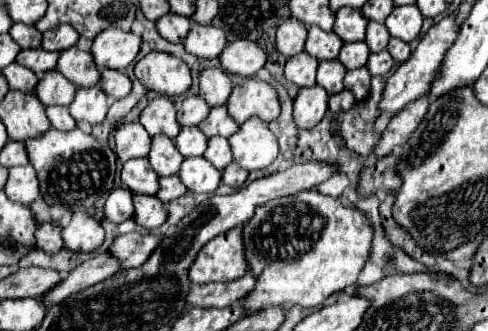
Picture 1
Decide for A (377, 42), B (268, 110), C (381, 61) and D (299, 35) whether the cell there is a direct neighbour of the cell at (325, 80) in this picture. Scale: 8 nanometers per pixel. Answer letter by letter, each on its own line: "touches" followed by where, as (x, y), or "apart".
A: apart
B: apart
C: apart
D: apart

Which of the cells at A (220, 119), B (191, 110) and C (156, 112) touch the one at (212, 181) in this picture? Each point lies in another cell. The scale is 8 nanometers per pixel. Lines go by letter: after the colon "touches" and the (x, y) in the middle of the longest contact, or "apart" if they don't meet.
A: apart
B: apart
C: apart

